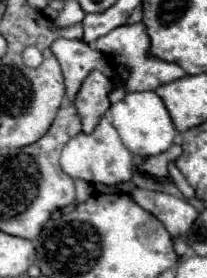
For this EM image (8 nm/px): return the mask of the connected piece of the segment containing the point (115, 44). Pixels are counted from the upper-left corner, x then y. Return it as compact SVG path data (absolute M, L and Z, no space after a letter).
M136 22L136 24L126 24L126 26L114 28L112 32L108 32L106 36L96 40L96 48L108 58L112 68L122 64L126 70L129 70L130 74L126 81L126 89L130 92L154 91L158 86L174 82L174 80L178 80L178 78L182 78L186 74L178 64L164 62L164 60L154 58L150 54L150 36L148 36L148 30L146 30L144 22Z

